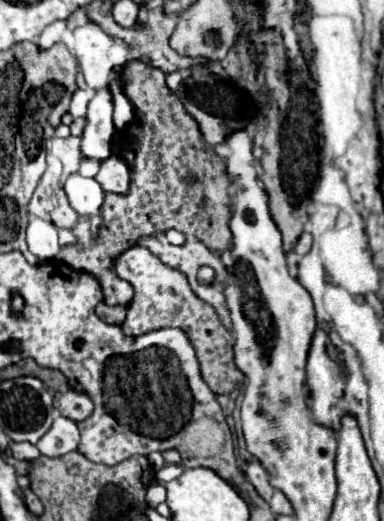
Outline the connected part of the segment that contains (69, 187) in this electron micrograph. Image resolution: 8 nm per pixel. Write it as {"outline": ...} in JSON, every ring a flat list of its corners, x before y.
{"outline":[[73,173,65,179,63,189,67,193,67,199,69,199,71,207,79,215,83,215,83,217,99,215,105,193,95,179,87,179,87,177,81,177,79,173]]}

